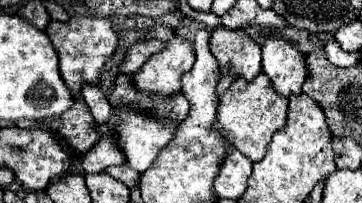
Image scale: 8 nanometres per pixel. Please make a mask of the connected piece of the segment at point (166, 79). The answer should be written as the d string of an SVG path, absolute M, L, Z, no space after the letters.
M164 26L154 28L152 36L164 40L166 48L148 58L144 68L134 74L132 84L146 94L174 96L176 92L180 92L182 74L188 72L194 64L194 48Z

